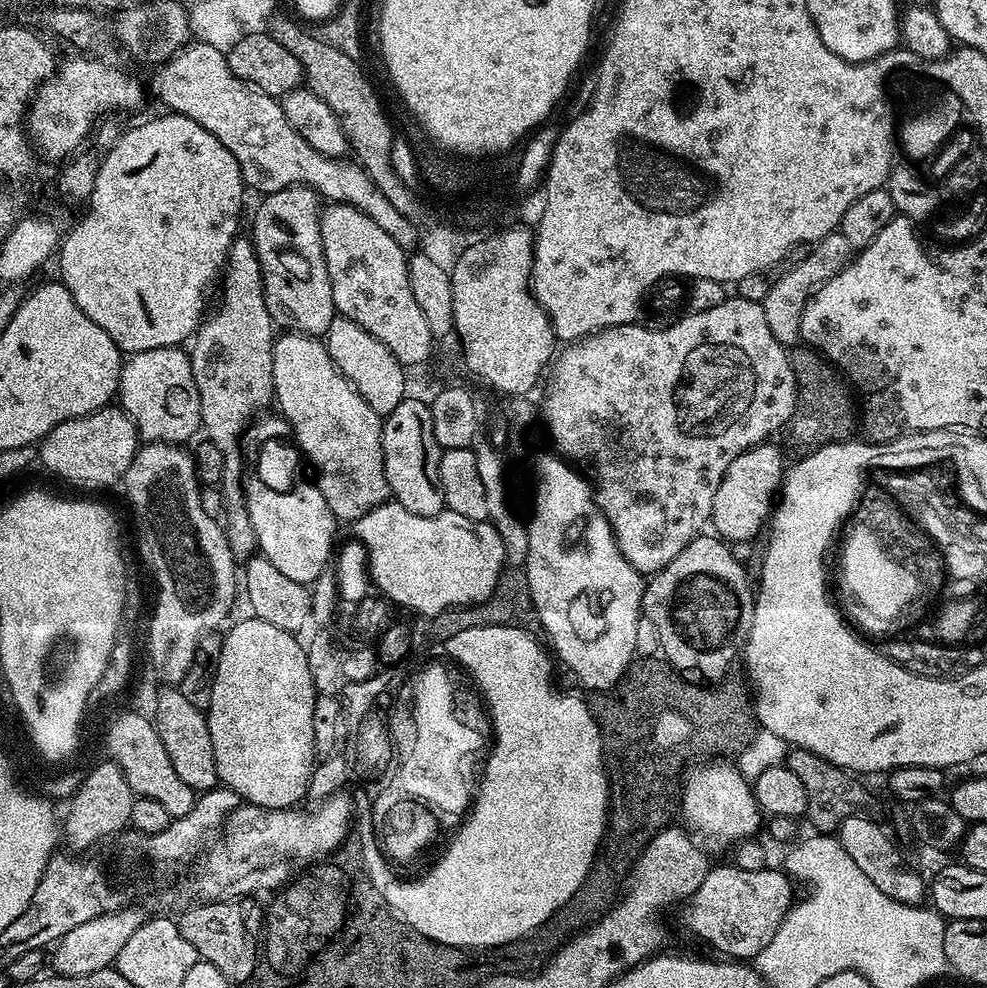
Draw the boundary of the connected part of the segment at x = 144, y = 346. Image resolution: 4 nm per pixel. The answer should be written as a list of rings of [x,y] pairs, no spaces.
[[[169,111],[168,116],[156,116],[145,124],[136,124],[129,132],[124,132],[116,140],[116,145],[105,154],[104,160],[99,161],[94,178],[94,190],[87,197],[88,213],[81,218],[80,222],[73,226],[69,232],[63,233],[58,245],[58,260],[60,256],[59,283],[74,294],[74,302],[78,302],[78,310],[90,318],[90,322],[102,326],[110,338],[119,346],[121,353],[131,354],[142,350],[158,350],[159,348],[174,348],[191,341],[196,335],[196,329],[205,319],[204,303],[208,300],[208,291],[212,283],[219,281],[222,269],[228,259],[228,251],[232,241],[236,239],[240,228],[240,207],[244,204],[244,192],[246,185],[244,175],[230,150],[214,138],[210,130],[198,126],[189,116],[182,116],[178,112]]]

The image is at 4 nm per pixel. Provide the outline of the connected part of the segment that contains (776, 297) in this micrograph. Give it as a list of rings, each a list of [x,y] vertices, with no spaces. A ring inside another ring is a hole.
[[[839,230],[826,234],[805,252],[808,253],[789,272],[782,273],[780,277],[777,275],[773,279],[770,290],[762,301],[766,326],[770,326],[770,334],[774,334],[778,343],[785,346],[796,346],[801,343],[802,310],[806,310],[806,302],[812,299],[820,285],[842,271],[854,255],[850,242],[846,242],[846,238]]]

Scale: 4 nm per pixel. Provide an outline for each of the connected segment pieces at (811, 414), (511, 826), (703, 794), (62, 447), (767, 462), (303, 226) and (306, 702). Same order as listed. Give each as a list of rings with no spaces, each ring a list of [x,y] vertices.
[[[807,346],[793,347],[790,359],[796,379],[796,405],[786,433],[793,457],[808,456],[827,444],[853,439],[852,431],[858,428],[858,404],[845,377],[819,351]]]
[[[482,624],[471,626],[454,634],[442,644],[442,650],[452,660],[457,660],[462,667],[468,668],[470,675],[476,679],[481,688],[482,699],[492,703],[494,710],[494,726],[496,727],[496,745],[492,768],[488,768],[488,784],[484,784],[484,800],[480,800],[480,808],[476,808],[476,816],[472,816],[472,824],[464,828],[464,836],[454,838],[447,845],[444,857],[425,874],[421,880],[396,880],[384,884],[388,897],[397,908],[412,919],[412,923],[421,931],[428,931],[428,936],[440,936],[440,940],[452,940],[452,944],[485,944],[487,948],[496,948],[499,944],[509,945],[520,941],[520,932],[524,928],[532,928],[532,924],[540,924],[560,900],[568,900],[568,895],[576,884],[580,884],[584,876],[584,868],[588,868],[588,860],[592,860],[592,849],[596,846],[600,834],[600,823],[603,821],[604,777],[600,770],[600,751],[597,743],[596,728],[591,707],[576,696],[563,696],[552,689],[552,668],[548,665],[548,656],[540,649],[540,644],[524,628],[502,626],[501,624]]]
[[[700,762],[700,765],[690,772],[682,780],[678,812],[679,815],[684,815],[683,823],[687,831],[699,837],[705,849],[728,848],[739,840],[751,841],[753,839],[751,836],[759,828],[761,831],[760,803],[752,793],[751,783],[744,778],[735,763]]]
[[[119,406],[99,408],[79,420],[67,420],[45,436],[38,448],[39,463],[44,463],[56,476],[72,484],[85,484],[88,488],[119,485],[130,462],[138,451],[136,424]]]
[[[765,442],[748,448],[726,470],[722,482],[718,482],[718,494],[714,494],[714,506],[710,521],[715,535],[729,545],[747,540],[755,541],[760,531],[765,531],[774,511],[774,501],[784,483],[786,463],[776,442]]]
[[[291,184],[288,188],[267,193],[261,200],[264,201],[257,206],[256,217],[252,220],[250,239],[262,266],[266,306],[270,310],[273,321],[279,327],[281,324],[281,329],[303,332],[306,336],[323,337],[338,313],[334,306],[330,274],[326,270],[326,254],[322,250],[320,233],[322,197],[307,184]]]
[[[255,618],[240,620],[228,632],[224,645],[220,648],[220,657],[216,660],[216,677],[212,680],[212,693],[208,696],[206,703],[206,715],[210,726],[210,746],[214,746],[214,762],[216,763],[216,774],[219,783],[223,787],[234,790],[234,794],[240,797],[241,801],[256,804],[265,810],[278,808],[290,808],[299,805],[300,799],[310,792],[312,773],[314,765],[318,760],[316,743],[314,742],[314,702],[317,698],[316,684],[310,674],[308,665],[308,654],[305,645],[299,644],[297,637],[286,630],[278,630],[278,626],[270,626],[270,622],[262,622]]]

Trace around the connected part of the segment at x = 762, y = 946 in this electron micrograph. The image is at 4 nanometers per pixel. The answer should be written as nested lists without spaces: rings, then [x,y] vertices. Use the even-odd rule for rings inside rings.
[[[724,864],[721,868],[716,866],[709,867],[706,878],[702,878],[702,886],[694,890],[694,894],[688,897],[684,908],[684,924],[700,940],[705,940],[708,944],[713,944],[717,948],[717,953],[731,958],[737,962],[751,961],[759,952],[766,950],[770,943],[770,938],[782,926],[786,914],[791,910],[794,903],[792,896],[792,884],[787,872],[779,867],[765,866],[763,868],[731,868],[730,865]]]

